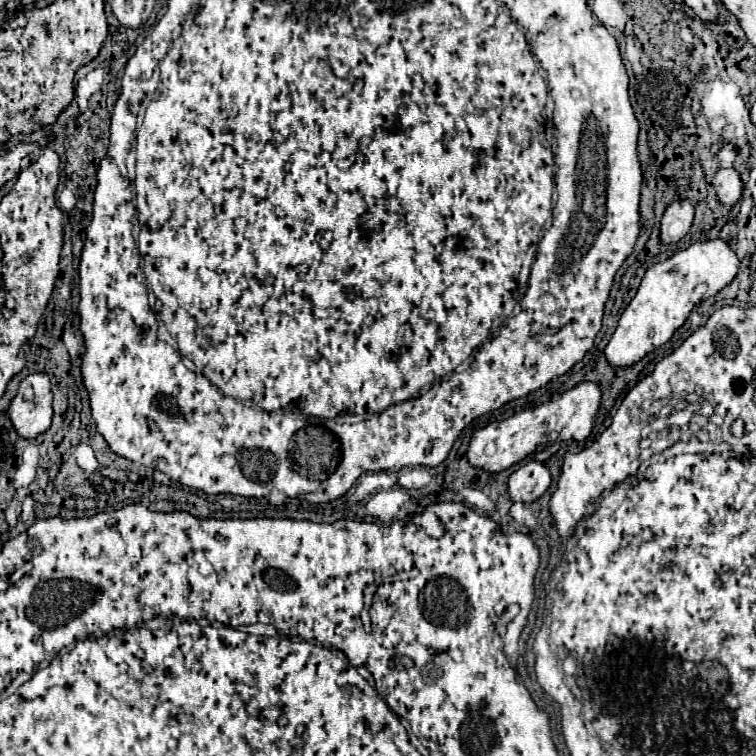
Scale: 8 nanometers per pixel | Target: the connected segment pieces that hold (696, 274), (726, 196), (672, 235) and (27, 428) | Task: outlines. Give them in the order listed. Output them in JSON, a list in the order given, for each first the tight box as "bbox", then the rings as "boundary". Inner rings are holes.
[{"bbox":[605,239,741,367],"boundary":[[[709,239],[693,243],[691,247],[677,251],[665,261],[655,263],[647,269],[637,295],[623,311],[619,325],[605,347],[605,355],[615,367],[629,367],[643,359],[649,351],[667,343],[673,333],[685,323],[687,315],[695,307],[691,293],[699,283],[707,283],[707,295],[715,295],[727,287],[739,273],[741,261],[731,245],[723,239]]]},{"bbox":[713,169,743,205],"boundary":[[[719,169],[717,175],[713,177],[713,187],[719,195],[719,201],[725,203],[725,205],[735,205],[739,199],[741,199],[741,193],[743,193],[743,181],[741,181],[741,175],[737,169]]]},{"bbox":[661,201,695,243],"boundary":[[[673,201],[661,219],[661,241],[663,243],[677,243],[683,239],[693,223],[695,207],[691,201]]]},{"bbox":[9,373,53,439],"boundary":[[[31,373],[21,381],[19,391],[9,407],[9,417],[13,421],[13,427],[21,437],[31,439],[49,429],[53,417],[51,401],[53,401],[53,393],[51,393],[51,383],[47,373]],[[27,387],[33,387],[35,391],[31,401],[23,397],[23,391]]]}]

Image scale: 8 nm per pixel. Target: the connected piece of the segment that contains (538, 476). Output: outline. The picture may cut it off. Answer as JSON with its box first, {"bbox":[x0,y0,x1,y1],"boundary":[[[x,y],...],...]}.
{"bbox":[509,461,551,503],"boundary":[[[527,461],[509,477],[511,501],[531,503],[539,499],[551,485],[549,469],[539,461]]]}

